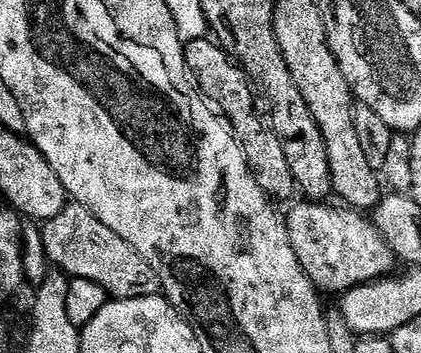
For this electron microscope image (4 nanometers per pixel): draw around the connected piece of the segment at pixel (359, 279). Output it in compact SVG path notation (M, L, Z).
M302 203L285 218L290 242L300 267L314 288L323 294L341 295L357 285L366 285L395 272L396 258L373 220L350 207L333 209L330 203Z

